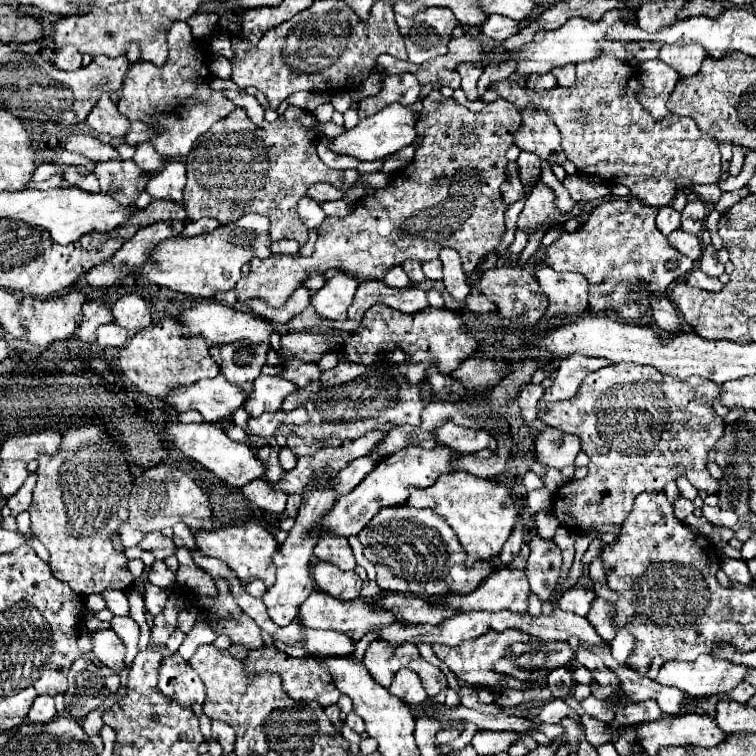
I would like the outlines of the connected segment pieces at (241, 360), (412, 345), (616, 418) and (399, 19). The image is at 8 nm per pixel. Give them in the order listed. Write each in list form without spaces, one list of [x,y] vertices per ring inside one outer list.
[[[270,343],[250,345],[250,347],[244,347],[244,351],[242,347],[234,351],[226,351],[226,345],[222,345],[216,351],[218,357],[212,355],[212,359],[218,363],[220,373],[228,381],[232,381],[234,385],[240,385],[250,393],[254,379],[260,375],[262,365],[266,363],[268,349],[270,349]]]
[[[376,303],[364,313],[362,325],[364,325],[364,331],[348,337],[348,341],[344,343],[346,361],[370,365],[374,361],[378,361],[376,353],[380,349],[402,347],[408,353],[408,363],[400,365],[400,371],[412,383],[420,383],[424,379],[428,365],[440,367],[442,373],[452,373],[454,369],[458,369],[458,365],[464,359],[472,357],[472,353],[476,351],[476,345],[478,345],[476,339],[466,333],[460,317],[456,317],[456,313],[448,311],[448,309],[426,307],[418,313],[402,313],[398,309],[390,309],[390,307]]]
[[[616,363],[590,373],[574,397],[553,402],[545,411],[540,409],[538,417],[544,423],[566,433],[580,435],[582,451],[590,457],[588,477],[592,477],[592,481],[568,481],[554,495],[552,513],[558,523],[578,533],[620,533],[624,517],[630,513],[636,495],[642,491],[662,491],[668,481],[676,481],[678,477],[686,477],[698,491],[718,493],[718,481],[706,469],[706,459],[724,429],[722,417],[712,409],[718,393],[720,387],[712,381],[704,381],[702,377],[680,381],[646,365]]]
[[[430,7],[412,17],[396,15],[396,25],[404,35],[408,59],[412,63],[424,63],[446,53],[446,45],[458,21],[450,9]]]

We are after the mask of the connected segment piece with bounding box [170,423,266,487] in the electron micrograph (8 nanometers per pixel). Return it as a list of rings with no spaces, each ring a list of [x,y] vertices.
[[[174,423],[174,425],[170,425],[170,437],[172,437],[172,443],[188,459],[198,461],[200,465],[210,469],[216,477],[220,477],[224,483],[228,483],[232,487],[242,487],[254,479],[260,479],[266,471],[266,465],[254,455],[254,451],[244,443],[226,439],[226,433],[224,433],[222,425],[218,425],[218,423],[190,423],[190,425]]]

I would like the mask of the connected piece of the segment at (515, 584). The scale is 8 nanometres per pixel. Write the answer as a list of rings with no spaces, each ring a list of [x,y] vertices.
[[[498,567],[486,581],[484,585],[480,585],[474,593],[462,595],[462,593],[446,593],[444,597],[436,597],[430,599],[430,605],[440,607],[440,609],[450,609],[454,613],[466,613],[466,611],[474,611],[474,609],[482,609],[482,611],[514,611],[514,613],[526,613],[526,601],[528,601],[528,593],[530,593],[530,585],[528,585],[528,577],[524,571],[518,569],[510,569],[510,567]]]

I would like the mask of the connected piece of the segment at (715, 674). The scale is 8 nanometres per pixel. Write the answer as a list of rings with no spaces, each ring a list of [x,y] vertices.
[[[700,655],[696,661],[668,661],[660,667],[656,683],[672,685],[692,697],[726,693],[746,677],[744,665]]]

